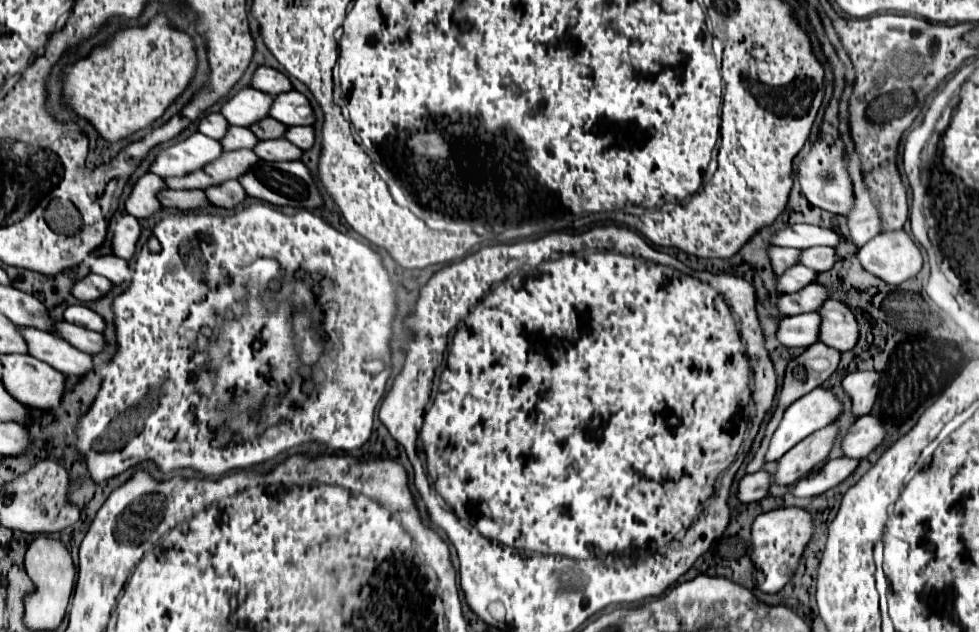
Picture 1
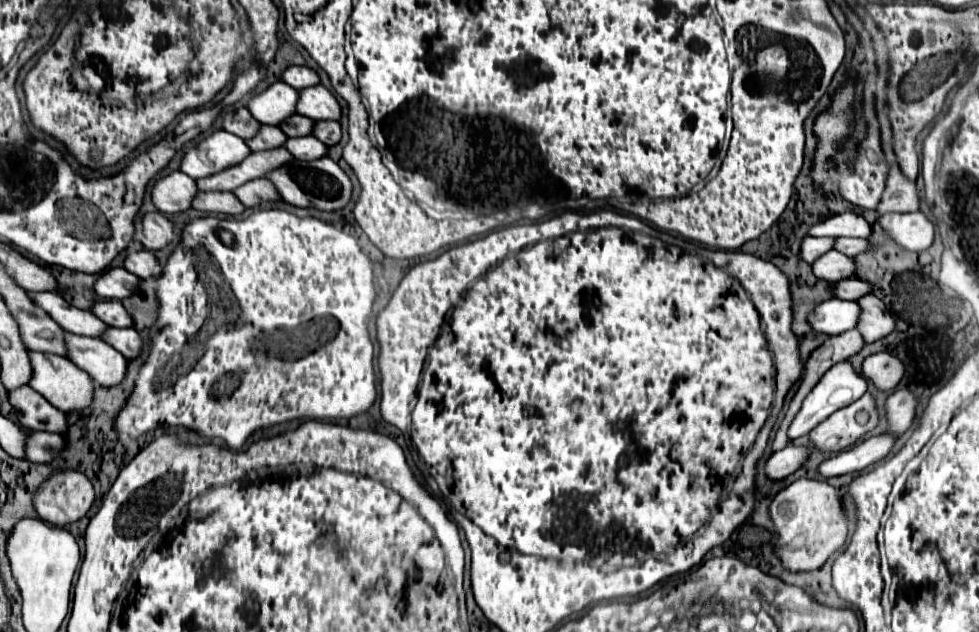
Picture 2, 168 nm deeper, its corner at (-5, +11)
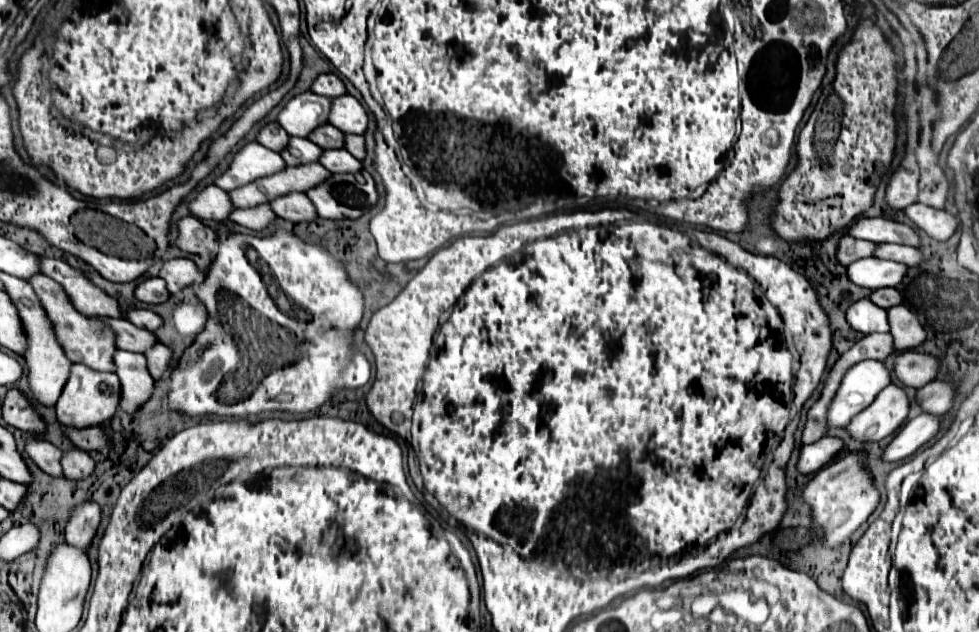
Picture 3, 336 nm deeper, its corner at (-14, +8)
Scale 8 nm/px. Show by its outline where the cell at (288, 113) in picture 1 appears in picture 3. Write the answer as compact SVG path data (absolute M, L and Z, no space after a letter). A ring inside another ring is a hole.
M347 94L333 98L331 102L333 106L331 106L329 122L335 128L339 128L345 134L365 134L369 126L369 116L357 98Z

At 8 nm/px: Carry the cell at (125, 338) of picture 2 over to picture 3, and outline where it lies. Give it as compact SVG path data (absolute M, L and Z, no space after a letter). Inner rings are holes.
M155 344L147 354L147 362L149 362L149 372L151 372L151 376L155 378L155 380L159 380L163 374L165 374L165 370L167 370L167 366L169 366L169 360L171 360L171 350L165 346L165 344Z

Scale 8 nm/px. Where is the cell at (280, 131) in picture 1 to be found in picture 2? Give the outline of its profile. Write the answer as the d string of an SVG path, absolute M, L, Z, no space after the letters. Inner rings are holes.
M290 115L286 121L282 121L278 125L288 137L302 137L302 135L310 135L312 127L314 127L314 121L308 119L308 117L302 117L302 115Z

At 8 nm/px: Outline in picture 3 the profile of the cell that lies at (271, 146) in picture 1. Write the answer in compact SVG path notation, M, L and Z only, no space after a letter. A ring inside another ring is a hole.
M345 148L341 150L325 150L323 156L319 158L319 162L333 174L339 174L339 172L351 172L353 176L361 176L361 170L363 170L363 164L361 160L353 158Z

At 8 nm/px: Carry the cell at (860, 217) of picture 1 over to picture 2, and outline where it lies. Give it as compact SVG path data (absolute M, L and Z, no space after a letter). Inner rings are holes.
M882 137L882 149L884 157L890 165L890 177L886 179L886 189L882 193L882 201L878 203L878 215L884 213L910 213L918 211L918 193L916 193L916 183L908 181L896 163L896 157L890 149L890 139Z

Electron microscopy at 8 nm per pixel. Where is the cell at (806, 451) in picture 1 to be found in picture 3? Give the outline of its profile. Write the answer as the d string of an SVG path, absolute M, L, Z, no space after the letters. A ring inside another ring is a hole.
M889 384L879 392L875 402L851 420L847 430L863 442L879 442L893 434L909 414L909 398L901 386Z

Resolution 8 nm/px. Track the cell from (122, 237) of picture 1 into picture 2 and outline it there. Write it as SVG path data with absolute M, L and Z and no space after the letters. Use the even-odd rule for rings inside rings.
M146 213L136 227L136 237L146 249L162 249L174 239L172 233L172 223L162 215L162 213Z

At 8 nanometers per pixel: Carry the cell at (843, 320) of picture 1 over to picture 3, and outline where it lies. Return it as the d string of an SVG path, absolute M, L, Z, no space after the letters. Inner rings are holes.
M893 306L887 310L889 314L889 324L891 324L891 334L895 336L895 350L905 352L911 348L921 346L921 342L925 342L927 332L921 326L919 318L915 316L913 310L909 310L907 306Z

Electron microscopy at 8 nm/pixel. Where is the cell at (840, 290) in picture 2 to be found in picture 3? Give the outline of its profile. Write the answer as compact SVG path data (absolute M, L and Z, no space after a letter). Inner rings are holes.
M879 288L871 294L871 300L881 308L891 308L903 304L903 296L897 292L897 288Z

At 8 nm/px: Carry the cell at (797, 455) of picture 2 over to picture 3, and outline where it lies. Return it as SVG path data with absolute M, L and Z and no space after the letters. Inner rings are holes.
M823 436L821 440L817 440L815 444L803 446L801 454L799 454L799 462L797 468L803 474L811 474L821 470L823 466L827 466L837 454L843 452L843 440L841 438L833 438L833 436Z

